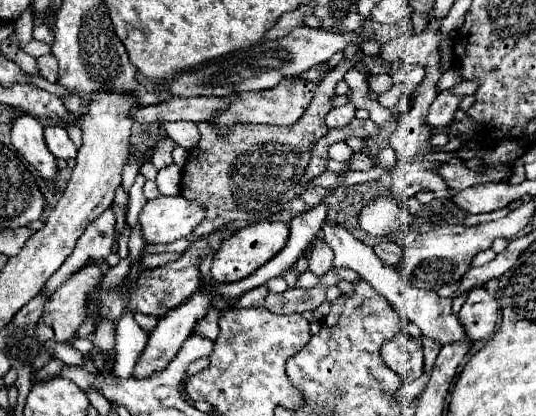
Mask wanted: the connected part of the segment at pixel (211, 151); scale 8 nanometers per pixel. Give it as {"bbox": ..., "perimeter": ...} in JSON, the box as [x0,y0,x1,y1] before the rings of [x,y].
{"bbox":[181,51,363,238],"perimeter":[[[359,51],[352,59],[343,58],[335,70],[319,82],[309,108],[305,110],[303,118],[293,126],[239,124],[229,136],[221,136],[211,124],[197,124],[201,132],[201,142],[197,144],[197,148],[189,150],[189,162],[183,168],[181,180],[181,196],[197,202],[205,210],[205,218],[195,228],[193,238],[201,238],[211,230],[231,222],[241,226],[261,222],[301,194],[299,180],[305,174],[311,150],[315,142],[329,130],[325,124],[325,114],[331,110],[335,84],[343,80],[345,73],[363,56],[362,51]]]}

